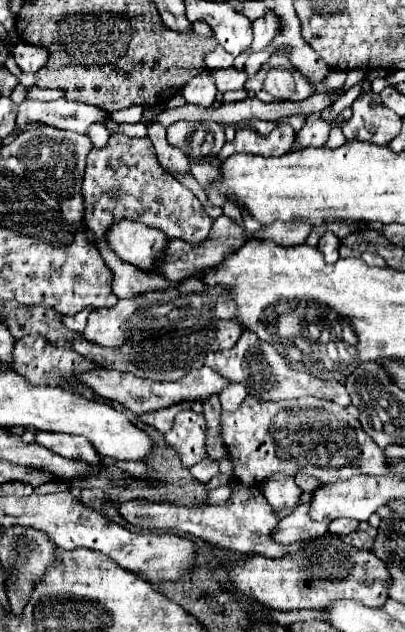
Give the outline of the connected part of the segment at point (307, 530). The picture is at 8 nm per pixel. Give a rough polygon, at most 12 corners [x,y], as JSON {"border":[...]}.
{"border":[[306,503],[276,525],[272,539],[280,545],[326,535],[322,523],[306,515]]}

